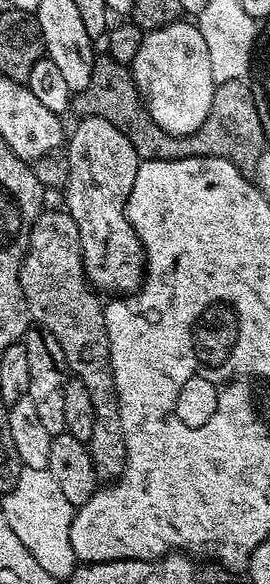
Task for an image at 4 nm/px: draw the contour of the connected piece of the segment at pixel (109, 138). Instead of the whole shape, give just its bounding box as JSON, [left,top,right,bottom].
[64,116,146,296]

